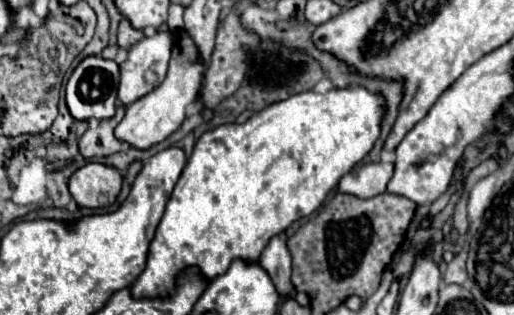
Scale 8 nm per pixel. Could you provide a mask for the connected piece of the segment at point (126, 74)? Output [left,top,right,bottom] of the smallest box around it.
[119,31,173,105]

